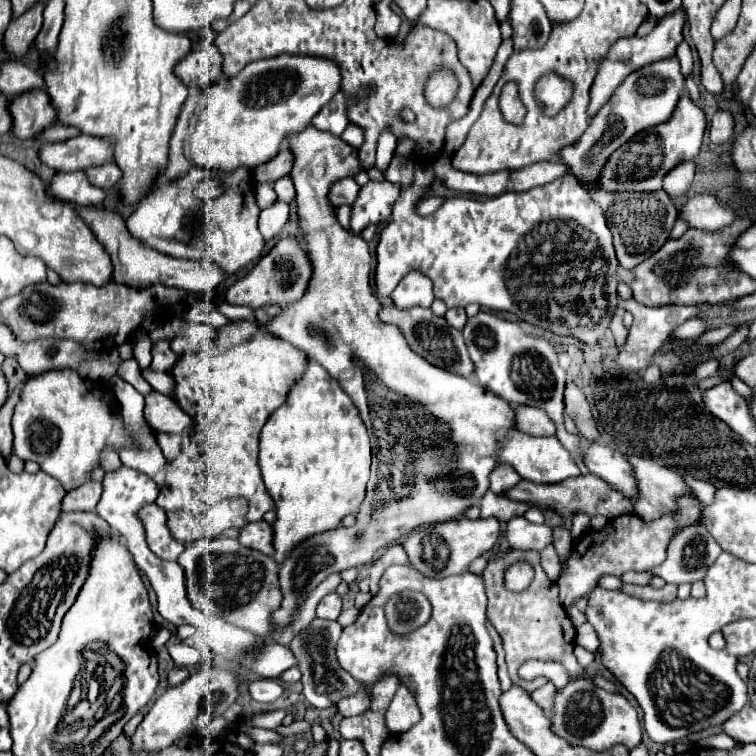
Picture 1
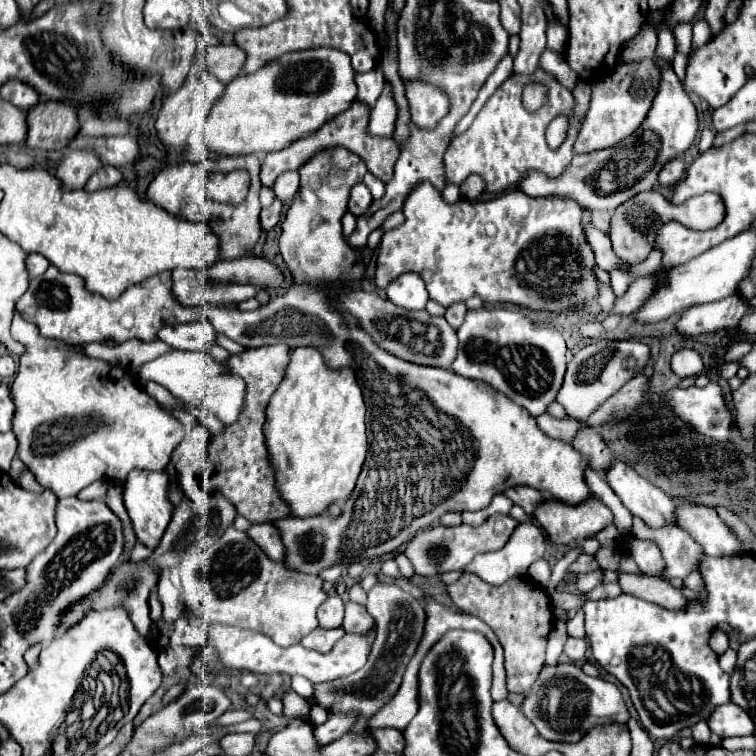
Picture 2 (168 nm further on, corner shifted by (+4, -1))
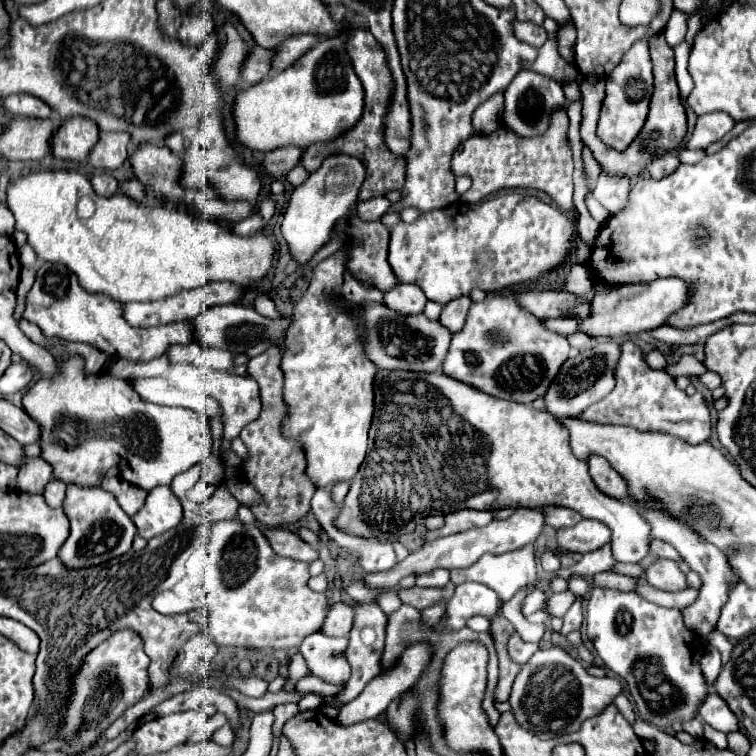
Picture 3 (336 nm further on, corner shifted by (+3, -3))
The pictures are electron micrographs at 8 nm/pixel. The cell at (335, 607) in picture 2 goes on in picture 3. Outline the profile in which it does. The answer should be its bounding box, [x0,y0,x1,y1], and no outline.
[322,602,352,636]

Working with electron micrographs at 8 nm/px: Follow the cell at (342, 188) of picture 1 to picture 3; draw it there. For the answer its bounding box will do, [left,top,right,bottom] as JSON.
[354,196,390,220]

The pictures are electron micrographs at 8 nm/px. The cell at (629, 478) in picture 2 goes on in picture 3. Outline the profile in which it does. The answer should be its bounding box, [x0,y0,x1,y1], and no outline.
[630,496,738,636]

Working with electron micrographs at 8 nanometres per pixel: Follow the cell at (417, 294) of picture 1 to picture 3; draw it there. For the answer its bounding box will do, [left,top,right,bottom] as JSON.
[384,282,426,314]

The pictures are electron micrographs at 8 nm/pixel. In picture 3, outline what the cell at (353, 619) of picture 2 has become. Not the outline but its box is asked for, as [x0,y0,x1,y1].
[324,592,386,708]

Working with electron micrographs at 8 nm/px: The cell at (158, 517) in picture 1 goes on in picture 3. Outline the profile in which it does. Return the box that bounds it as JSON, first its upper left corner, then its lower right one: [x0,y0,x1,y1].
[132,486,182,538]

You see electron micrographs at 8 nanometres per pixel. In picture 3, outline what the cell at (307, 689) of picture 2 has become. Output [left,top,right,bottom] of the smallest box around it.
[298,692,322,710]

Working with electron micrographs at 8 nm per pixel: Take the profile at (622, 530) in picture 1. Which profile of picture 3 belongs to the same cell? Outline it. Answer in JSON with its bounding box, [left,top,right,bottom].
[644,560,686,590]

